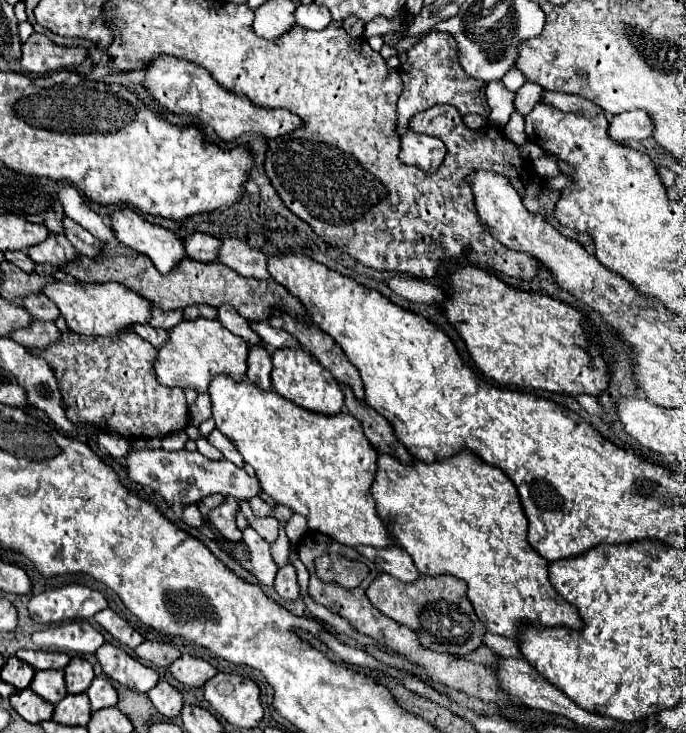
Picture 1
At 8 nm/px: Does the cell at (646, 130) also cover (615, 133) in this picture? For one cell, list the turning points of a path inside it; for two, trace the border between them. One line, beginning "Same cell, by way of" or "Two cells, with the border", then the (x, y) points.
Same cell, by way of (630, 133)

